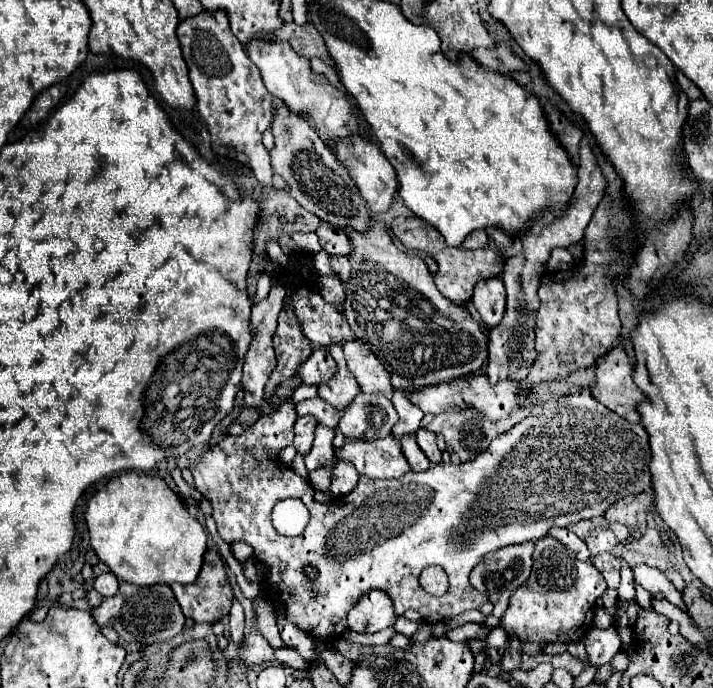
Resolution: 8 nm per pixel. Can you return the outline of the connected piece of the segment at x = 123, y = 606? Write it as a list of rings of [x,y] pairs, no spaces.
[[[121,582],[119,592],[111,598],[103,598],[103,604],[99,608],[91,608],[86,596],[79,600],[73,600],[71,606],[74,609],[89,610],[99,626],[113,626],[121,640],[125,642],[165,642],[177,636],[183,630],[183,612],[167,584],[155,584],[155,586],[135,586]]]

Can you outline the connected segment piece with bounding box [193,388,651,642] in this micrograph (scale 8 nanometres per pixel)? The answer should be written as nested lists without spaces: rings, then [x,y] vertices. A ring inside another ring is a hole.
[[[585,388],[581,394],[575,394],[575,396],[567,396],[567,398],[561,398],[555,406],[549,406],[545,410],[541,410],[539,414],[533,414],[529,418],[525,418],[523,422],[519,422],[517,426],[511,428],[511,432],[503,434],[503,436],[497,436],[489,448],[485,452],[481,452],[477,458],[469,460],[469,462],[463,462],[463,464],[453,464],[453,462],[447,462],[447,464],[435,464],[431,466],[427,472],[407,472],[405,476],[397,478],[397,480],[371,480],[367,476],[361,476],[359,484],[355,486],[355,490],[347,496],[341,496],[339,498],[339,504],[323,504],[323,502],[315,502],[313,498],[313,486],[297,476],[289,466],[281,464],[277,460],[277,452],[271,450],[269,444],[291,444],[293,442],[293,424],[297,420],[297,414],[295,414],[295,404],[291,400],[283,402],[275,412],[271,414],[265,414],[257,420],[255,426],[251,426],[245,434],[241,436],[227,436],[223,438],[219,444],[215,444],[209,452],[205,452],[205,456],[199,460],[199,464],[193,468],[193,476],[195,476],[195,486],[197,490],[209,498],[211,506],[213,506],[213,520],[217,522],[217,530],[219,530],[219,536],[225,540],[225,542],[235,542],[235,540],[243,540],[247,544],[253,546],[255,550],[255,556],[265,564],[267,568],[267,588],[265,588],[265,594],[269,598],[273,598],[275,602],[283,604],[285,612],[287,612],[287,618],[297,626],[297,628],[303,628],[307,634],[311,634],[313,638],[317,640],[323,640],[323,642],[337,642],[343,632],[347,630],[347,612],[349,608],[369,590],[377,588],[377,590],[385,590],[391,600],[393,600],[393,608],[395,608],[395,614],[403,614],[405,610],[413,608],[417,610],[423,620],[427,622],[443,622],[443,620],[449,620],[465,610],[473,610],[473,608],[479,608],[483,606],[485,602],[489,602],[487,596],[483,596],[481,592],[477,592],[471,584],[469,584],[469,574],[471,570],[483,560],[485,554],[489,552],[495,552],[499,548],[505,548],[505,546],[511,546],[511,544],[523,544],[523,542],[531,542],[531,540],[539,540],[539,538],[545,538],[549,528],[551,526],[569,526],[573,522],[579,522],[579,520],[591,520],[591,518],[597,518],[601,516],[611,504],[615,504],[617,500],[629,496],[629,494],[641,494],[641,492],[647,492],[651,490],[651,474],[649,474],[649,462],[651,462],[651,450],[649,450],[649,438],[647,438],[647,432],[643,430],[641,424],[631,424],[627,420],[623,420],[621,416],[617,416],[615,412],[611,412],[609,408],[605,408],[603,404],[599,404],[591,392]],[[283,498],[301,498],[309,512],[311,512],[311,522],[307,526],[307,530],[297,536],[297,538],[287,538],[287,536],[279,536],[277,530],[273,528],[271,524],[271,508],[275,506],[275,502],[283,500]],[[305,564],[313,564],[317,568],[317,578],[313,582],[309,582],[303,574],[303,566]],[[431,564],[439,564],[447,576],[449,576],[449,592],[441,598],[435,598],[431,594],[427,594],[421,586],[419,586],[419,574],[425,566],[431,566]]]

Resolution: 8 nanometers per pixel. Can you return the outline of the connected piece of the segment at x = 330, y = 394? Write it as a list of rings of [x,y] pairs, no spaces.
[[[331,345],[329,353],[337,363],[337,376],[333,376],[329,382],[319,384],[319,396],[333,404],[337,410],[345,410],[347,404],[351,404],[351,400],[359,394],[359,384],[355,376],[351,376],[351,372],[347,370],[343,345]]]

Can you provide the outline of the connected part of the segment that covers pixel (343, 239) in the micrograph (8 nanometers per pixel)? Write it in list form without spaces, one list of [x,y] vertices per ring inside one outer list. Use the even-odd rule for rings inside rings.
[[[321,224],[317,230],[321,248],[329,254],[329,256],[349,256],[353,252],[351,248],[351,240],[343,230],[331,228],[329,224]]]

